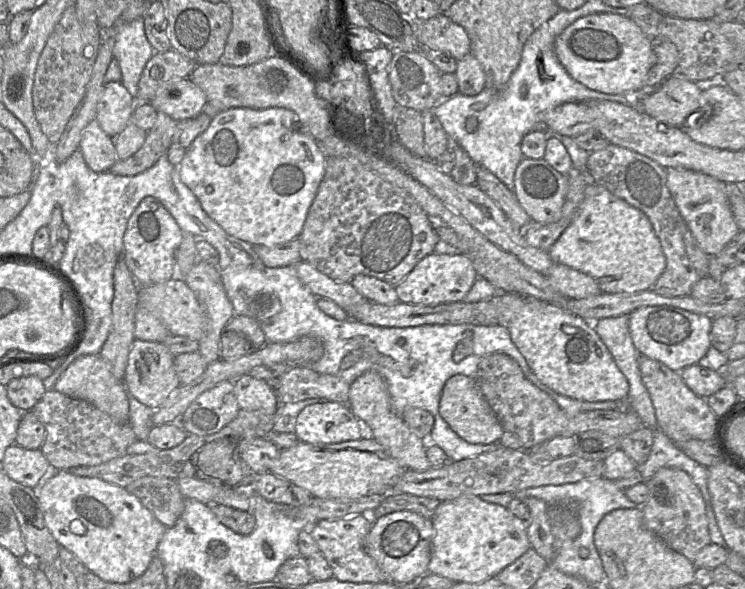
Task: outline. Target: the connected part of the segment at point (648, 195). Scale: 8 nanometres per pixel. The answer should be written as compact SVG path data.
M609 144L601 150L590 152L586 173L590 181L603 186L649 218L666 258L665 270L651 289L667 297L690 295L692 287L702 276L697 272L686 253L684 234L688 228L667 187L666 169L647 156Z

